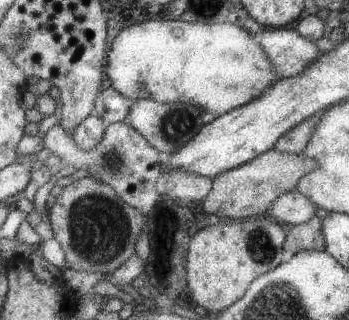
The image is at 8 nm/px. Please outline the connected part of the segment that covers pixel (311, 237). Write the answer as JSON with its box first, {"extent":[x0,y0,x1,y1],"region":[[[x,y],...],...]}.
{"extent":[286,216,327,257],"region":[[[315,216],[307,223],[291,227],[290,232],[287,232],[286,252],[289,252],[290,256],[293,257],[298,252],[310,249],[326,251],[327,242],[323,231],[323,220]]]}

